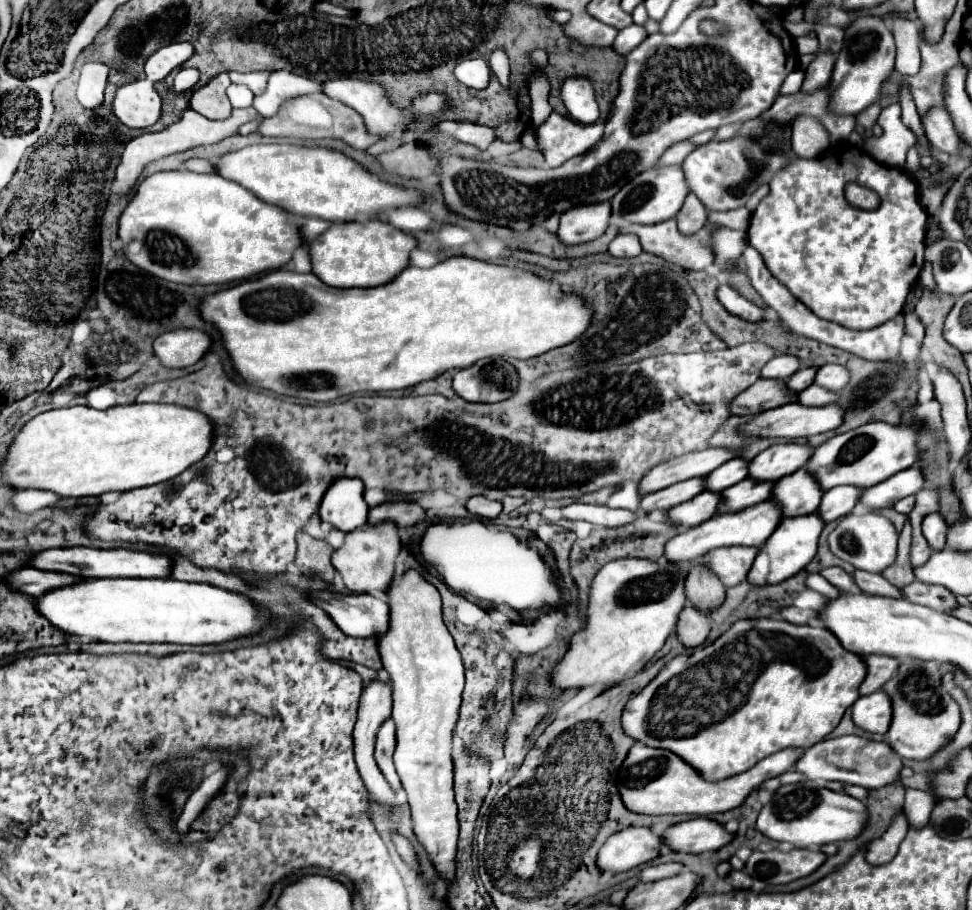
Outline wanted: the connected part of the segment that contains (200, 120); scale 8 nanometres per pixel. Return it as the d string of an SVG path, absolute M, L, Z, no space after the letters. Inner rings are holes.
M246 107L246 109L234 109L232 115L224 121L210 121L210 119L204 119L200 113L194 111L192 108L186 109L182 113L182 119L176 121L174 125L168 125L164 127L162 131L156 131L156 133L144 133L140 137L134 137L126 143L124 147L124 153L120 157L120 163L118 163L118 169L116 169L116 179L114 179L114 191L116 193L128 193L132 189L132 185L136 183L142 167L154 159L160 159L160 157L166 157L166 155L172 155L172 153L180 153L180 151L186 151L186 149L192 149L192 147L198 147L198 145L212 145L212 143L218 143L230 135L236 135L236 129L252 119L258 119L260 113L256 113L254 107Z

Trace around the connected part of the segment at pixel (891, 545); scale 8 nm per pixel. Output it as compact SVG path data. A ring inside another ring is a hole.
M868 511L868 513L848 513L836 529L828 535L830 551L840 557L842 561L852 563L856 569L870 571L870 573L882 573L888 565L896 559L896 545L898 545L898 531L894 529L892 521L886 519L880 513Z

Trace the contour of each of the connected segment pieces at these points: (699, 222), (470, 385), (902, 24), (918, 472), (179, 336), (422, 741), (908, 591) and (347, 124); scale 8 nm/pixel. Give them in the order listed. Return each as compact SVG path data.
M688 193L682 209L676 215L678 231L680 233L694 233L694 229L701 229L707 221L707 211L701 201L694 195Z
M482 359L454 375L454 391L468 403L498 403L518 391L518 371L506 359Z
M898 17L892 21L892 33L898 47L896 71L902 75L916 75L920 69L920 33L916 23Z
M910 467L904 469L902 473L896 473L894 477L872 485L870 489L864 489L860 503L870 507L870 509L882 509L882 507L892 507L898 499L908 497L918 493L924 487L924 475L922 469Z
M176 329L154 339L154 355L158 357L160 365L168 369L184 369L194 365L202 359L208 347L208 335L198 329Z
M406 571L402 579L388 589L390 599L390 633L386 637L378 637L378 647L382 655L384 669L392 681L392 719L396 723L396 753L394 765L402 781L402 789L408 795L410 813L412 813L412 829L418 843L424 847L430 863L434 865L436 873L446 879L454 881L456 873L456 849L458 849L458 809L454 801L454 773L452 773L452 731L458 721L458 707L462 703L464 691L464 667L460 651L454 645L450 631L442 621L442 601L440 593L424 581L424 577L416 571Z
M912 581L910 585L906 585L902 591L902 597L908 599L910 603L918 603L918 605L926 605L930 609L936 611L950 611L954 609L956 597L946 589L946 587L938 587L938 585L926 585L922 581Z
M312 93L302 95L296 99L286 101L280 111L270 119L260 119L260 133L266 133L270 137L298 137L298 139L340 139L346 145L364 151L366 147L374 145L378 137L372 137L366 133L362 125L362 117L352 113L350 107L342 105L340 101L334 101L326 97L324 93Z

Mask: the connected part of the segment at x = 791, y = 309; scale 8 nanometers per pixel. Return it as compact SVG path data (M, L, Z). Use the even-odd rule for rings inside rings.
M748 245L744 249L744 259L746 259L746 265L748 265L748 277L750 277L752 287L760 293L760 297L764 299L764 303L768 307L772 307L772 311L778 315L778 319L782 319L786 323L786 327L792 329L794 333L804 335L804 337L810 337L810 339L816 339L816 341L826 343L826 345L832 345L832 347L838 347L842 351L854 353L854 355L864 357L864 359L872 359L872 361L876 361L876 359L878 361L902 361L900 359L900 339L904 335L904 313L898 313L896 317L892 317L884 325L878 325L878 327L868 329L868 331L856 331L856 329L842 327L842 325L838 325L834 321L820 319L804 303L800 303L786 289L786 285L782 285L776 277L772 277L772 273L766 269L766 263L764 263L762 255L754 247Z

